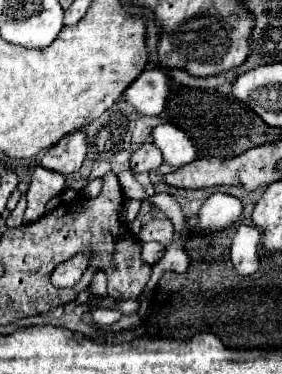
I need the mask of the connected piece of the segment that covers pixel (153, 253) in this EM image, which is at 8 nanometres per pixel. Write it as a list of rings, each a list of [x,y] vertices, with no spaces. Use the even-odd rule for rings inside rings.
[[[142,244],[142,258],[148,264],[154,264],[158,258],[162,258],[164,250],[166,250],[164,244]]]

